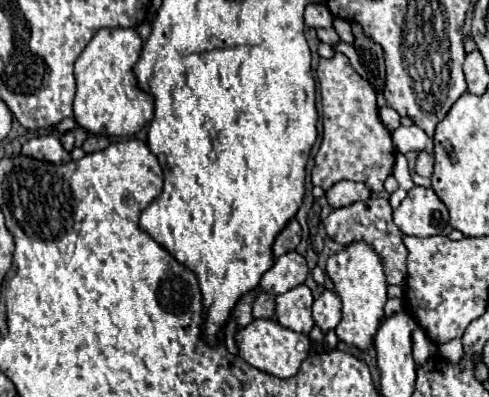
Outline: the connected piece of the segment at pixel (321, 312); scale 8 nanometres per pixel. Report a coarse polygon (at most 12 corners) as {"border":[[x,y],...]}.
{"border":[[326,289],[312,305],[314,323],[326,333],[340,323],[340,297]]}

